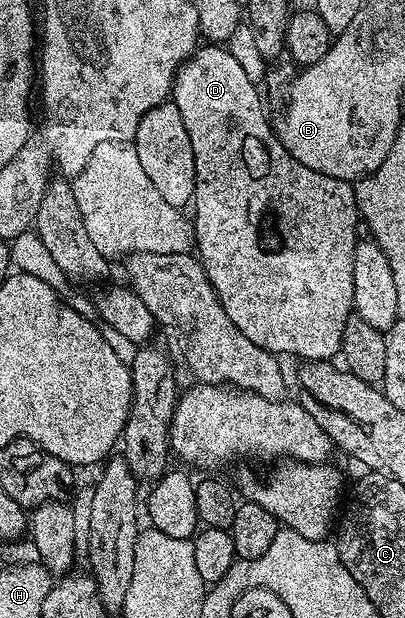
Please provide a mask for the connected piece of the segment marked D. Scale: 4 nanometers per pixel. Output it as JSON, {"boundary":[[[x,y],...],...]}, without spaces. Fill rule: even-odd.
{"boundary":[[[209,43],[198,48],[190,59],[179,67],[178,73],[175,74],[174,85],[172,87],[171,101],[177,105],[177,109],[184,118],[185,129],[188,130],[189,141],[193,147],[193,157],[195,159],[196,187],[193,198],[193,243],[197,248],[198,258],[203,264],[205,273],[225,309],[229,313],[229,321],[249,337],[261,349],[270,351],[276,357],[283,355],[296,355],[299,361],[314,361],[316,359],[334,360],[343,349],[343,334],[345,333],[345,321],[353,313],[353,252],[357,236],[355,230],[361,227],[361,216],[359,207],[355,201],[355,188],[346,179],[337,177],[325,177],[325,173],[317,173],[308,166],[297,161],[296,158],[288,152],[287,149],[279,142],[277,134],[265,115],[258,84],[250,81],[242,66],[229,52],[228,48],[223,45]],[[239,247],[251,247],[251,255],[255,255],[255,261],[261,267],[261,273],[269,277],[271,281],[245,281],[239,283]]]}

